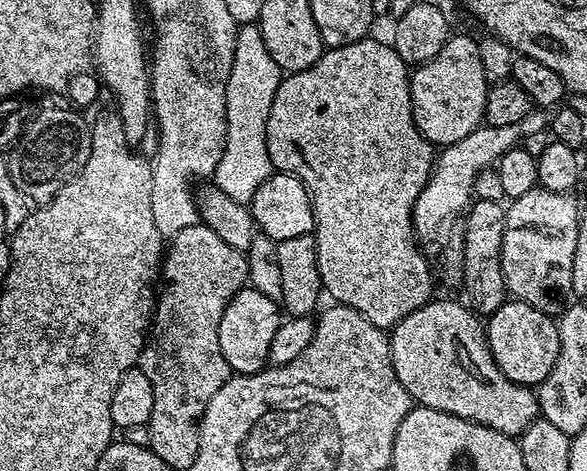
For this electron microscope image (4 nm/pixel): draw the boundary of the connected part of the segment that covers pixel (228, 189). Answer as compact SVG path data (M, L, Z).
M242 24L235 39L234 65L226 89L226 145L215 167L211 181L228 199L248 206L249 200L274 173L267 151L267 119L275 91L281 85L283 70L267 52L260 24Z

